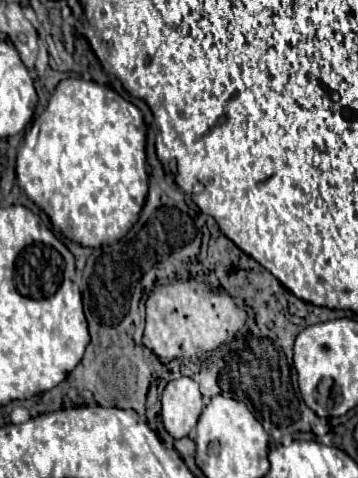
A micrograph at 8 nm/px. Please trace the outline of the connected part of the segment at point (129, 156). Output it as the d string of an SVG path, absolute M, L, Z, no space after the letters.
M66 78L31 126L16 154L17 184L50 216L54 230L91 248L126 236L148 194L142 112L110 86Z

